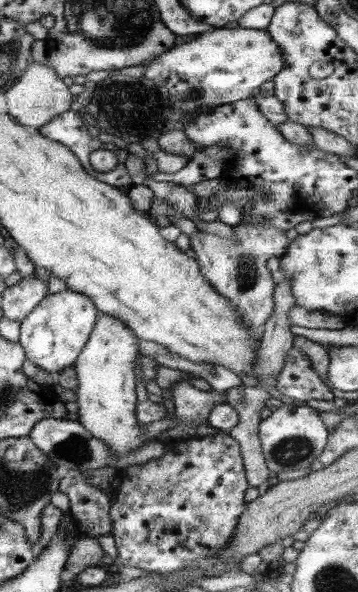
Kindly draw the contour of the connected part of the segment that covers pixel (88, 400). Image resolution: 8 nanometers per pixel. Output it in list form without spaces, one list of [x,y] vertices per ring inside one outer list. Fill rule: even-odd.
[[[100,314],[88,342],[73,367],[78,386],[78,422],[96,438],[106,441],[111,453],[125,455],[140,448],[146,441],[154,441],[145,430],[146,424],[136,420],[135,365],[139,355],[139,338],[122,320]]]

